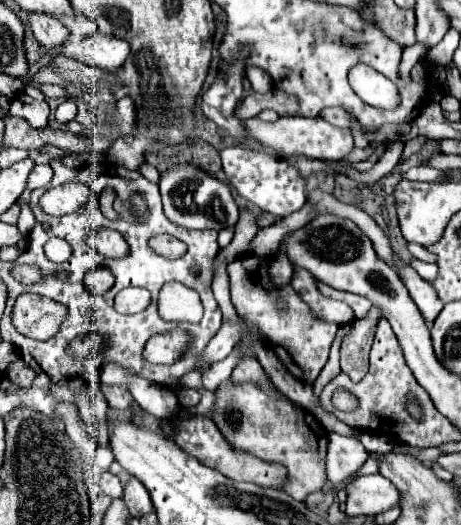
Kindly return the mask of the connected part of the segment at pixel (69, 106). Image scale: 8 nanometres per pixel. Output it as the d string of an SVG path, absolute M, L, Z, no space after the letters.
M62 100L60 106L58 106L58 110L56 110L58 124L68 124L70 120L76 118L76 112L78 110L76 110L76 104L72 100Z

